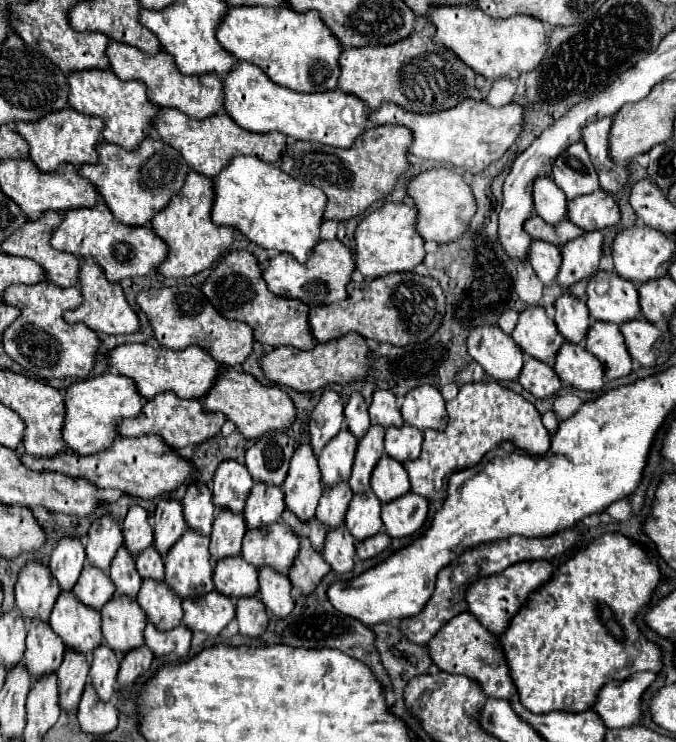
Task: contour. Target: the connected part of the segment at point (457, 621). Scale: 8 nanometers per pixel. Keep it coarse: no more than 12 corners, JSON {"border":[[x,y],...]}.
{"border":[[470,612],[428,650],[444,672],[478,680],[488,696],[516,696],[500,638]]}

